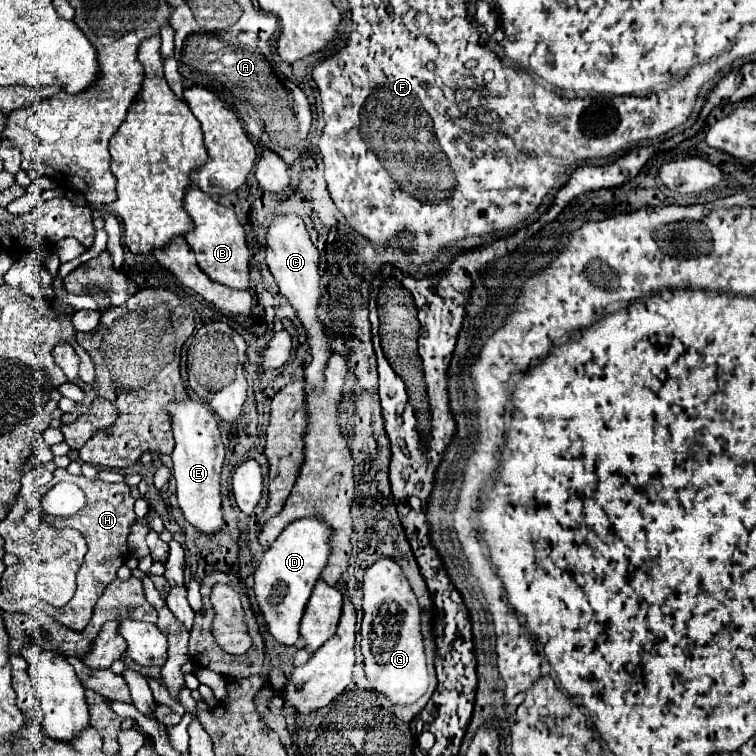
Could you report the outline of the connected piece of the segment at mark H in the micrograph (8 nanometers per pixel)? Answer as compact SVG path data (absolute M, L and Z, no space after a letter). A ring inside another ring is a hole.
M56 469L52 481L48 485L44 485L42 489L38 489L38 491L50 491L60 481L76 483L86 493L86 507L80 509L78 513L70 515L68 519L48 519L48 521L54 527L70 525L70 527L78 529L84 535L86 543L88 543L88 551L86 551L86 557L84 557L84 565L78 571L78 587L76 587L74 597L60 609L56 609L52 605L44 605L42 611L48 613L50 617L54 617L64 627L70 627L74 631L82 631L86 627L86 623L90 621L90 617L92 617L92 609L94 609L98 597L102 595L106 585L116 579L116 571L122 567L124 557L128 557L126 539L130 535L130 527L136 521L134 499L130 495L130 487L126 483L92 481L92 479L86 479L84 475L70 475L66 469Z

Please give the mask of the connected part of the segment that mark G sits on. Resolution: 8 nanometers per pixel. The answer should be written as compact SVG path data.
M382 557L370 565L362 581L362 655L370 691L382 693L392 705L412 705L428 689L424 641L420 633L420 605L400 565Z

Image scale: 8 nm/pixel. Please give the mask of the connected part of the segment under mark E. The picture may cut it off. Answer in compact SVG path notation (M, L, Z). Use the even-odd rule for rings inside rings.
M186 399L180 403L168 403L166 411L172 421L176 447L172 451L172 473L176 479L178 505L184 511L184 517L202 533L214 533L222 525L222 507L220 507L220 469L224 461L224 443L220 439L216 415L196 399Z

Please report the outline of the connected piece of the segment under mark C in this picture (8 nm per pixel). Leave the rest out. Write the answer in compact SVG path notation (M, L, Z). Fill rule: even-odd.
M294 213L274 217L274 221L270 223L270 227L266 231L264 251L266 251L266 263L268 263L276 283L280 287L280 293L284 297L288 297L288 303L296 309L298 317L302 319L302 323L306 327L308 345L310 345L310 353L312 353L312 361L306 367L306 381L320 387L322 381L324 381L326 361L330 359L330 351L326 347L326 333L322 329L322 325L316 321L316 309L318 309L318 301L320 301L320 295L322 295L322 291L318 287L318 281L320 281L318 259L320 259L320 253L312 245L310 235L308 235L302 219Z

